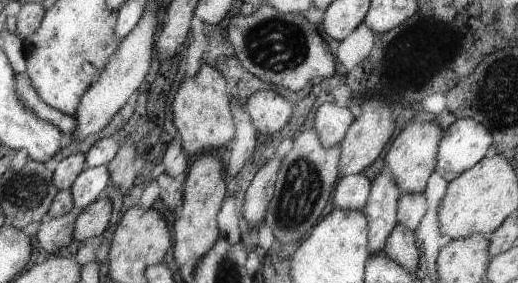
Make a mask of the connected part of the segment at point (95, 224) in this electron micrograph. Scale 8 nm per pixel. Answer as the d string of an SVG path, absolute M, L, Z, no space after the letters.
M99 199L97 203L89 205L85 213L77 219L77 227L75 227L77 241L83 243L85 239L103 235L111 225L111 215L113 215L111 199Z

